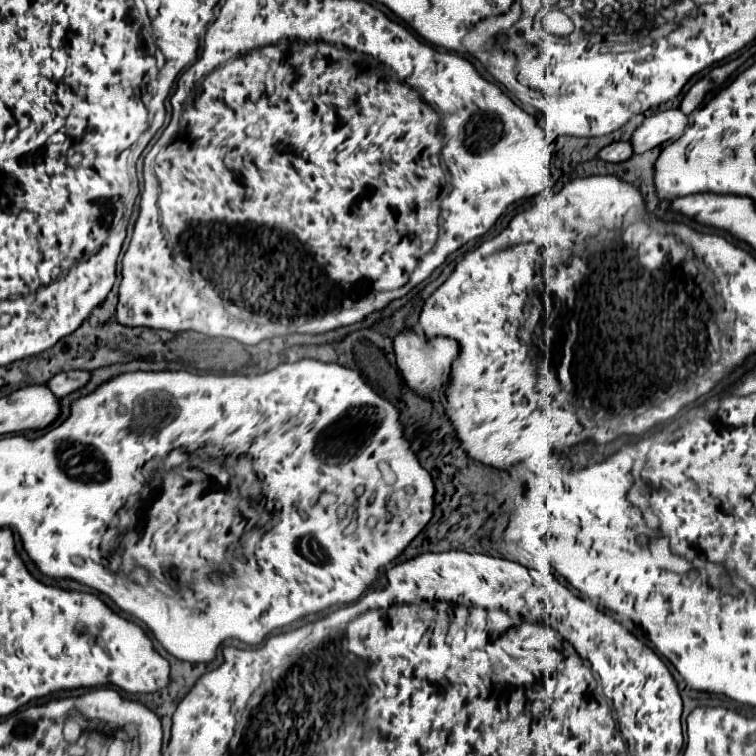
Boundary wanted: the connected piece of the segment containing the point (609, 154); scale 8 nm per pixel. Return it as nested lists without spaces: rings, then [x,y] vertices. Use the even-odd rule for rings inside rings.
[[[613,142],[599,152],[599,158],[607,162],[625,162],[631,156],[633,156],[633,146],[629,142]]]

